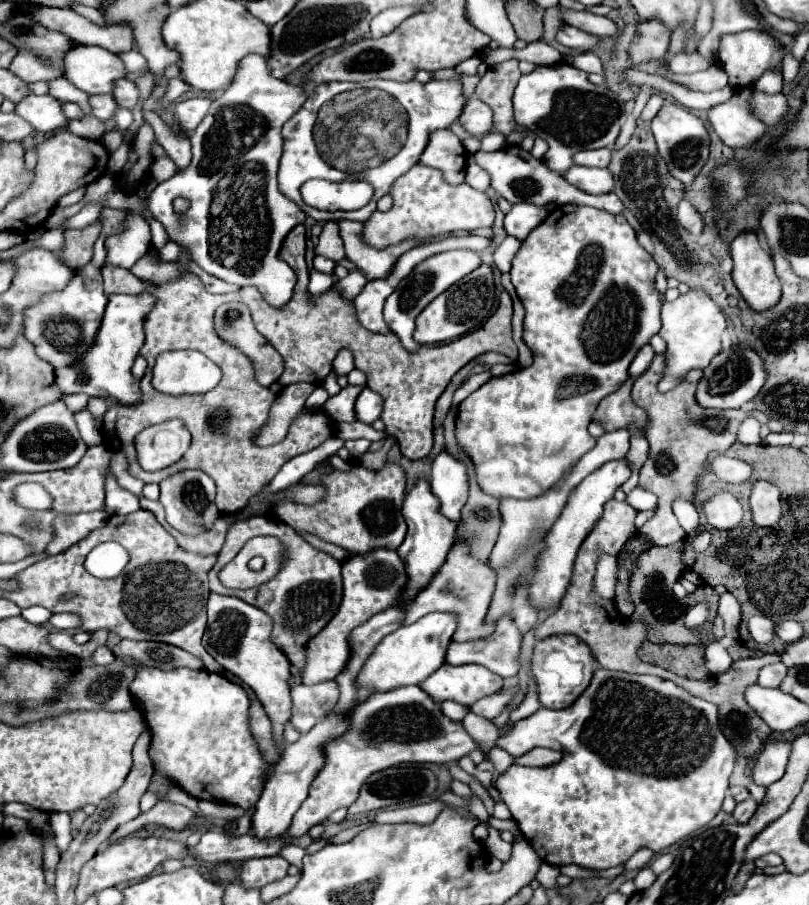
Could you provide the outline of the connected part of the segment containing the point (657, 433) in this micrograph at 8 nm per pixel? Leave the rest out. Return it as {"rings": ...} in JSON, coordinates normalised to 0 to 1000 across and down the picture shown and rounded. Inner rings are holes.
{"rings":[[[812,391],[805,404],[800,407],[800,411],[795,411],[782,424],[785,446],[797,451],[802,457],[802,471],[797,484],[805,493],[802,506],[790,519],[790,535],[815,548],[824,548],[824,552],[829,552],[829,548],[844,548],[847,552],[857,555],[864,539],[864,528],[871,519],[876,504],[881,499],[899,499],[906,493],[911,471],[923,460],[933,460],[941,469],[948,469],[951,462],[936,453],[918,455],[918,453],[867,451],[859,442],[862,424],[852,424],[847,420],[829,433],[817,435],[812,431],[812,422],[820,415],[820,407],[822,407],[822,393]],[[876,471],[886,471],[886,473],[876,473]]]}

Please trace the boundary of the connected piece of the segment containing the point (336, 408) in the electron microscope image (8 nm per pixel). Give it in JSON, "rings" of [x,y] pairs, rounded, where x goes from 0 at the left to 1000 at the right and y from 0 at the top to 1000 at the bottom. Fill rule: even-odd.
{"rings":[[[429,424],[426,429],[422,429],[419,435],[409,438],[404,444],[402,444],[402,455],[407,460],[412,460],[414,466],[439,466],[439,442],[444,438],[444,433],[449,431],[449,427],[434,427]]]}

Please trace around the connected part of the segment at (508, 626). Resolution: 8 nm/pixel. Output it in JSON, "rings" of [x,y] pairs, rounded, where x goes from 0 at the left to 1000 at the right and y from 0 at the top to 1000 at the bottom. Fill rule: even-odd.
{"rings":[[[624,680],[607,703],[580,709],[557,709],[553,716],[550,734],[595,734],[622,749],[632,749],[642,743],[644,736],[642,720],[644,698],[632,687],[630,681]]]}

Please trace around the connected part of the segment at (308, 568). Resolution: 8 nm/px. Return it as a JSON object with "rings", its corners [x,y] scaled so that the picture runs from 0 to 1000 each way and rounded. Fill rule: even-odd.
{"rings":[[[315,570],[315,572],[308,572],[308,575],[290,577],[286,581],[286,586],[281,588],[278,603],[271,610],[268,623],[258,632],[258,650],[261,650],[261,654],[293,659],[300,665],[313,667],[313,670],[323,672],[325,676],[333,676],[333,681],[340,687],[337,709],[345,714],[345,718],[357,727],[357,731],[362,736],[375,740],[379,707],[387,705],[414,681],[414,676],[417,676],[417,672],[422,667],[422,659],[424,659],[422,621],[414,619],[409,612],[389,608],[370,590],[365,590],[365,586],[360,581],[350,579],[347,575],[333,572],[333,570]],[[320,590],[340,592],[350,601],[350,625],[347,625],[347,630],[342,632],[342,636],[337,641],[323,645],[320,650],[310,650],[310,652],[286,652],[286,650],[278,650],[271,643],[273,628],[281,621],[288,619],[293,608],[300,606],[300,594],[303,592],[320,592]]]}

